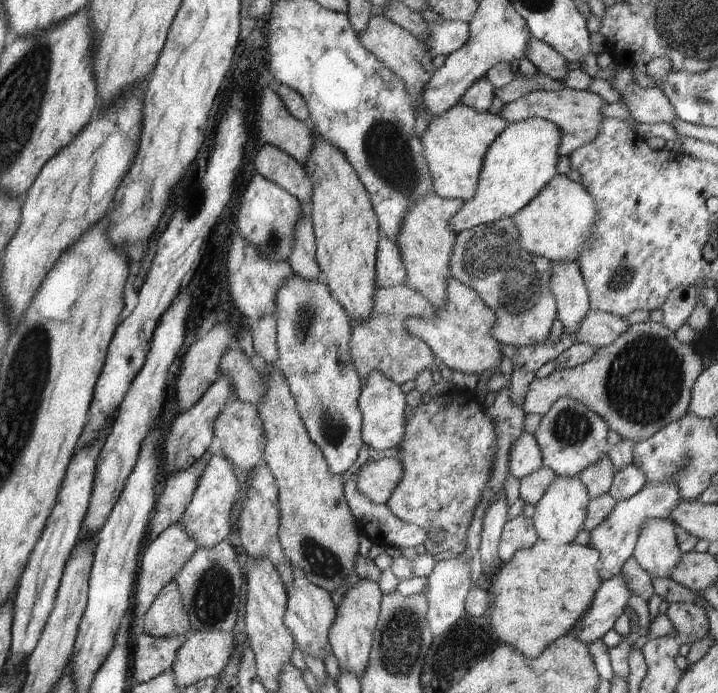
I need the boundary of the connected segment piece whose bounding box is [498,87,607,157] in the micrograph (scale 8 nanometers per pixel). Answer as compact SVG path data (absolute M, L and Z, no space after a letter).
M568 87L558 91L540 89L504 104L498 115L507 124L517 123L532 117L554 123L561 132L561 141L557 153L560 157L568 157L571 152L574 152L583 144L594 140L594 137L598 134L599 124L604 118L600 109L606 103L599 95L588 91L577 91Z

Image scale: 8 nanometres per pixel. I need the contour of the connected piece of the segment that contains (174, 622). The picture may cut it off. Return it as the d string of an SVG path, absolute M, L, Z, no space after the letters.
M172 580L158 593L150 608L146 611L143 620L143 632L155 639L165 639L168 637L186 636L190 632L188 615L181 603L179 587Z

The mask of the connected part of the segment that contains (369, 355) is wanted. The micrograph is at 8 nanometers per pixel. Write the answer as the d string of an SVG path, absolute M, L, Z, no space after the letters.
M409 284L378 287L374 291L370 314L363 319L349 319L351 324L349 348L359 377L366 380L370 371L380 371L387 379L402 385L408 380L415 380L418 373L423 370L436 370L440 362L436 360L430 347L423 340L411 335L405 327L405 318L430 318L433 317L435 309L436 307L427 301L425 296Z

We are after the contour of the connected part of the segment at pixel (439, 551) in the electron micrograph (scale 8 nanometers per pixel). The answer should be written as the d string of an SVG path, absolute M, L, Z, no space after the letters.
M440 394L432 398L425 398L416 408L404 411L406 430L399 444L398 460L403 468L402 478L386 501L388 508L404 522L417 524L427 534L435 530L446 532L445 540L441 544L427 539L423 542L428 553L437 561L454 558L468 552L468 527L480 500L485 484L491 473L491 466L495 457L496 432L493 428L494 418L486 414L476 398L468 398L462 406L464 394Z

